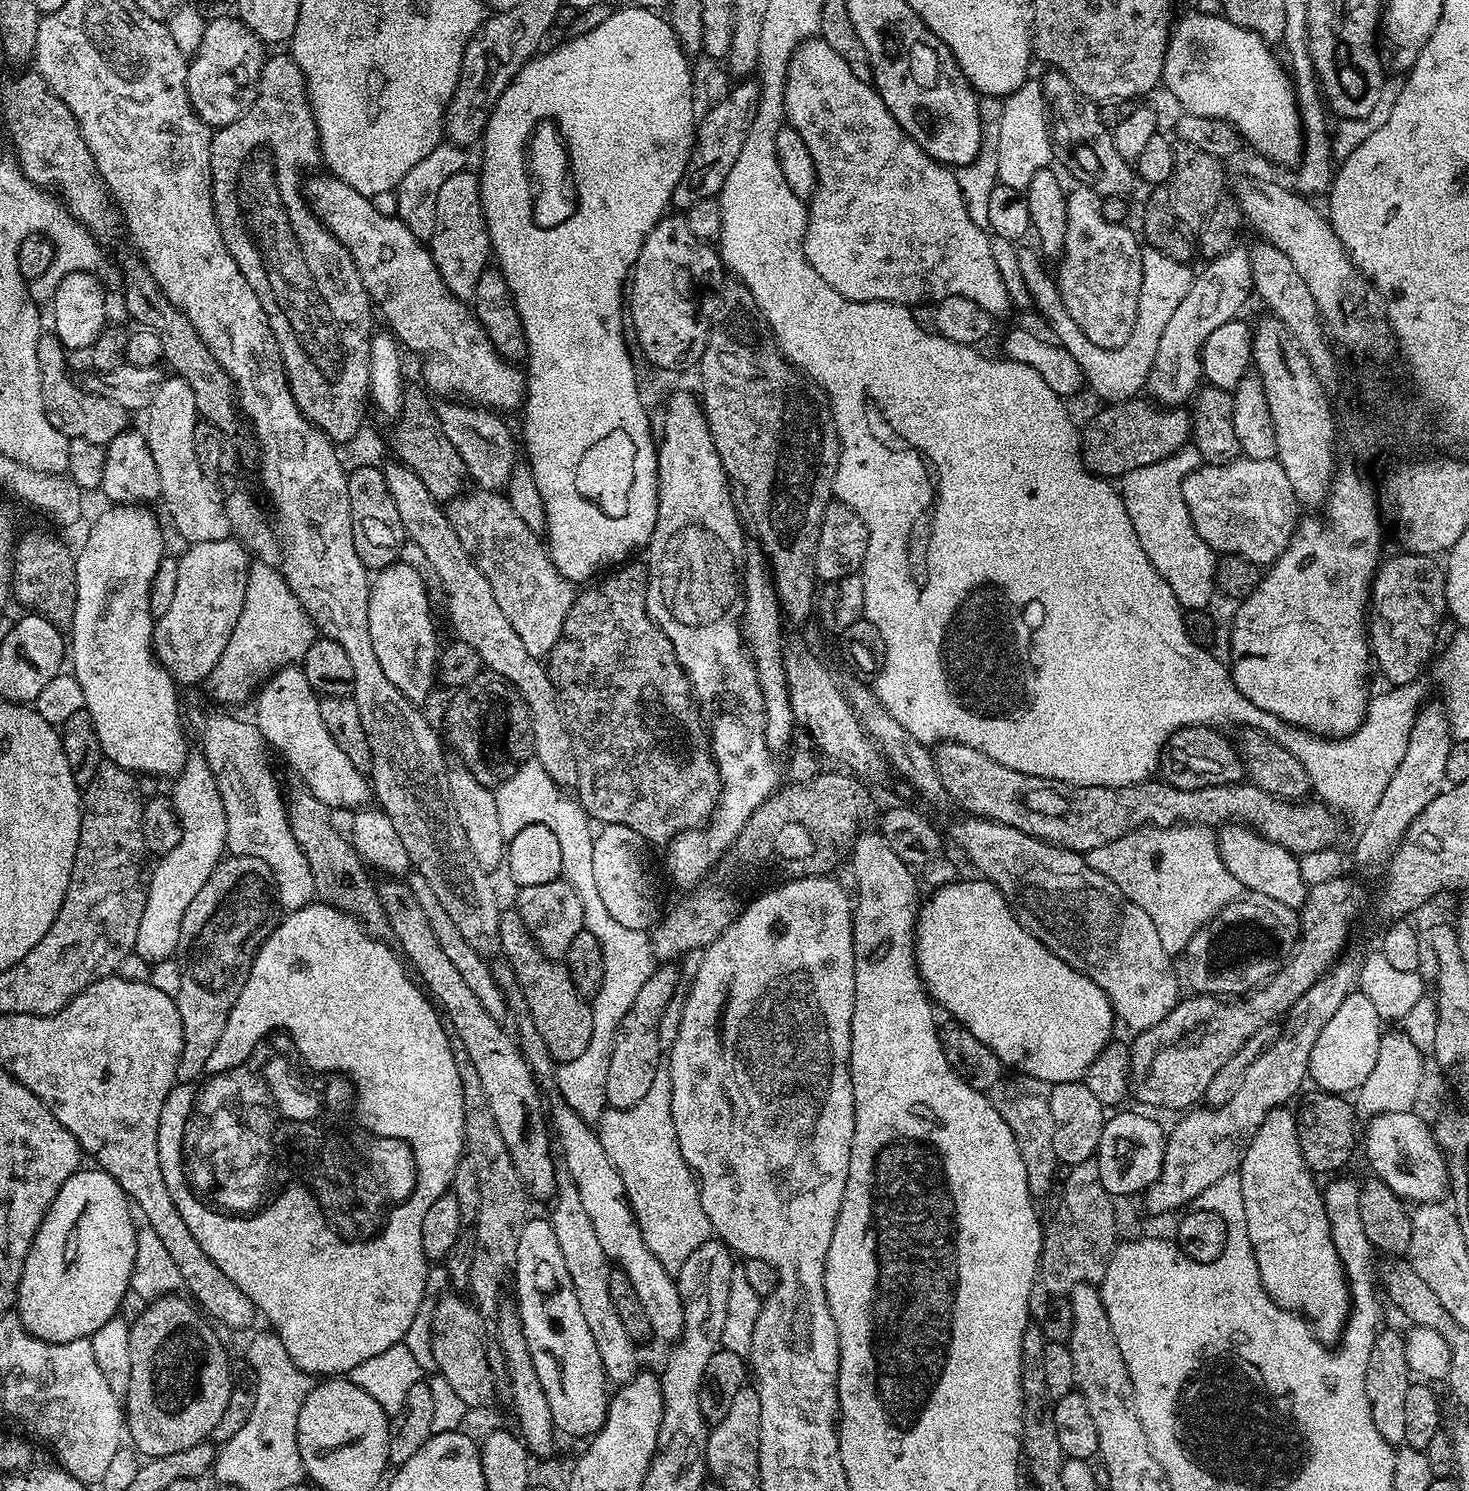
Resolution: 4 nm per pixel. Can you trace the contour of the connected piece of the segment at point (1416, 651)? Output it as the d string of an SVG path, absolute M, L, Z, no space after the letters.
M1399 555L1389 560L1387 557L1376 569L1370 597L1370 619L1366 624L1371 659L1392 686L1415 685L1424 667L1433 663L1437 651L1436 635L1448 612L1444 589L1445 569L1441 565L1439 568L1431 556Z

